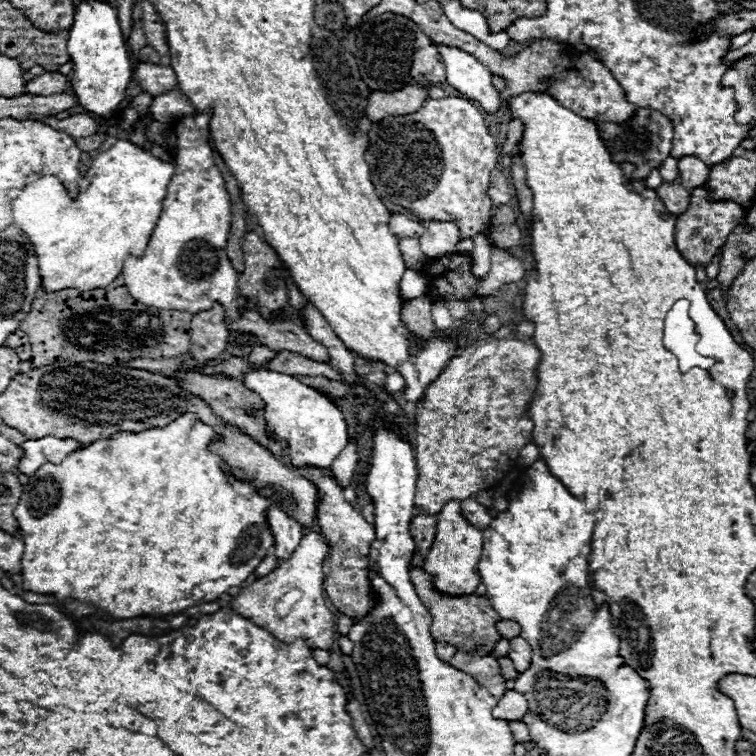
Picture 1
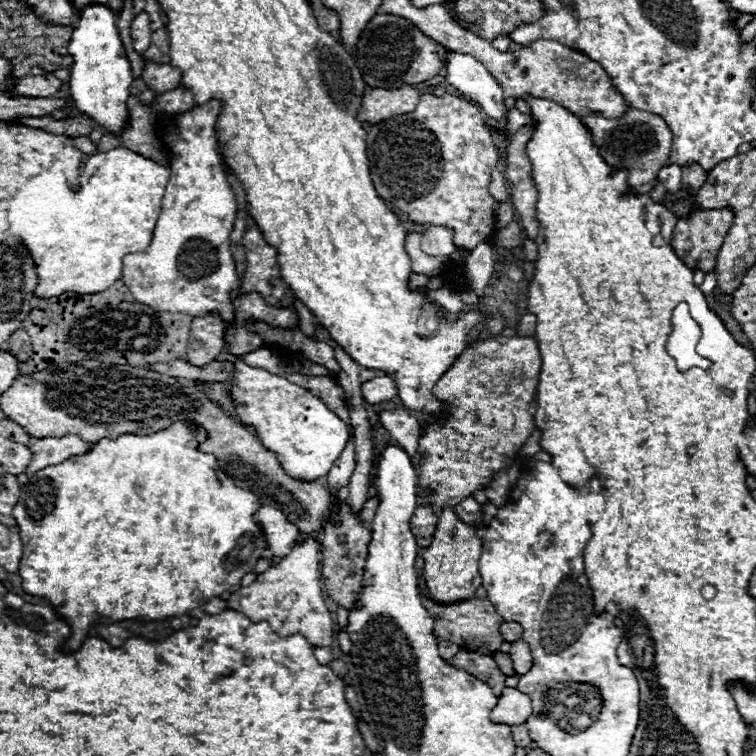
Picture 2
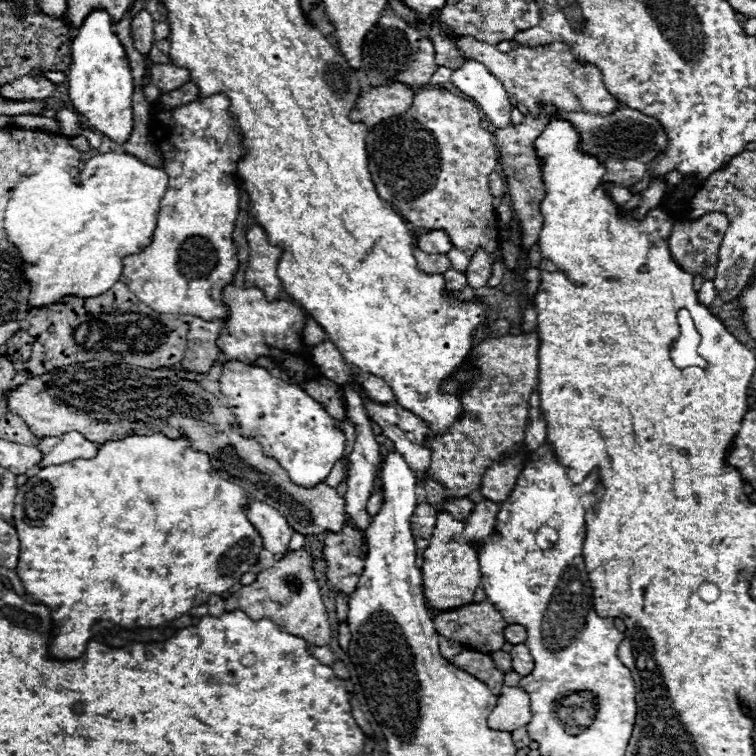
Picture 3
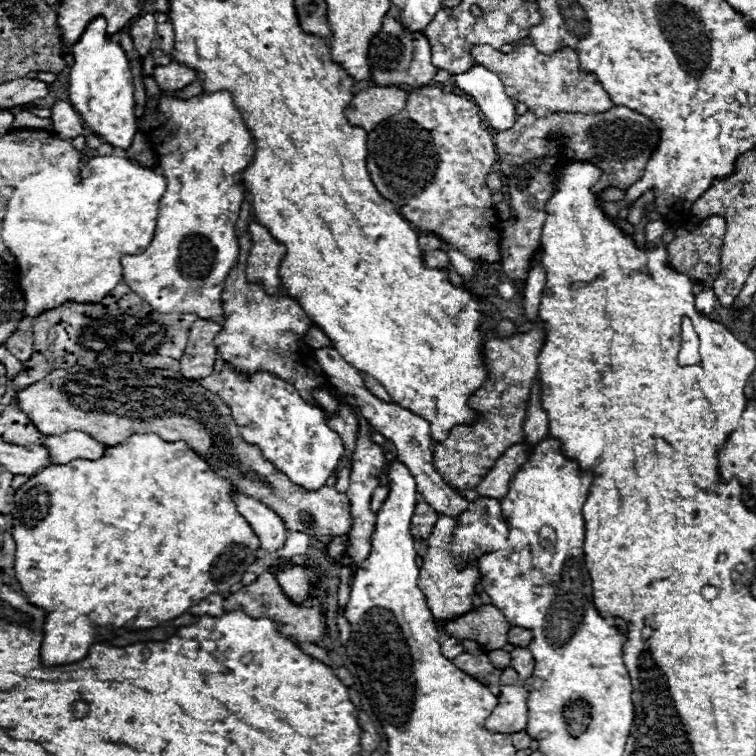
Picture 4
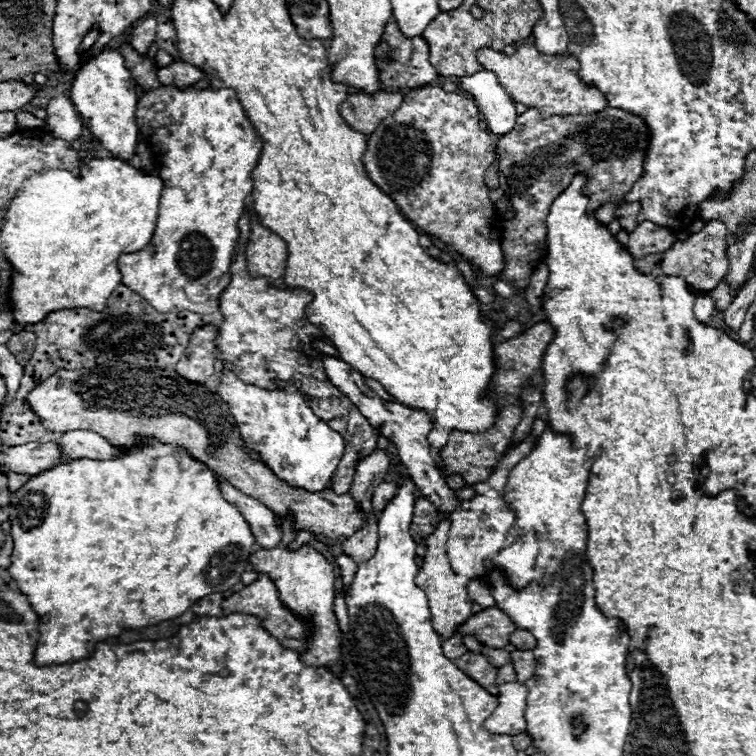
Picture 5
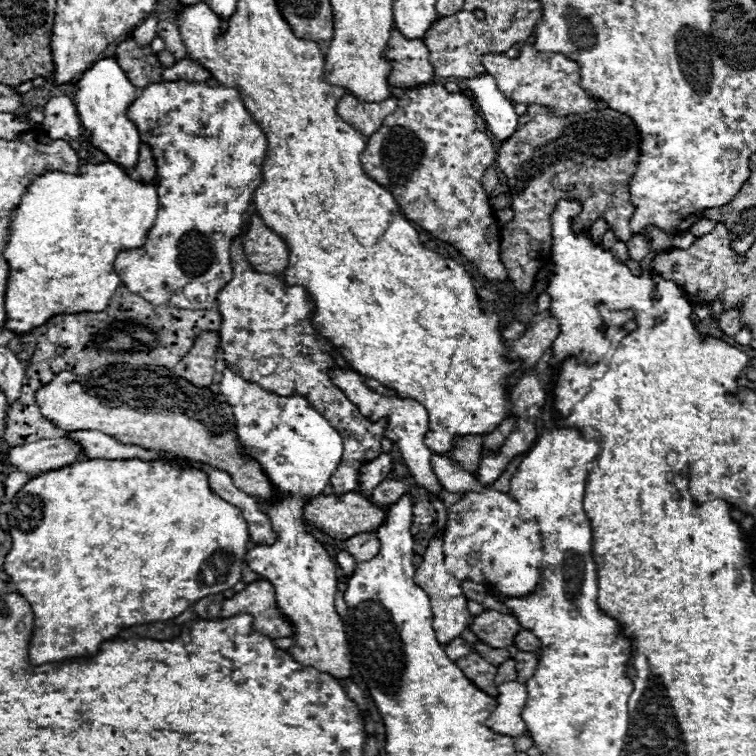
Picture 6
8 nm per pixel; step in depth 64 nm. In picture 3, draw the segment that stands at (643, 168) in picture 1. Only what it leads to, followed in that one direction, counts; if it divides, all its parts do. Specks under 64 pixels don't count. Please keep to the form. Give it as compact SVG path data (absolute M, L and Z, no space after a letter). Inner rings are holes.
M618 108L616 112L608 114L608 116L600 116L600 114L584 114L584 112L570 112L570 114L558 114L560 118L566 118L576 130L578 136L582 138L582 150L588 154L594 154L594 158L598 158L604 166L606 166L606 174L604 174L604 182L612 182L618 186L634 186L638 184L646 170L648 164L666 150L666 132L660 126L660 122L652 116L646 116L638 110L632 108Z

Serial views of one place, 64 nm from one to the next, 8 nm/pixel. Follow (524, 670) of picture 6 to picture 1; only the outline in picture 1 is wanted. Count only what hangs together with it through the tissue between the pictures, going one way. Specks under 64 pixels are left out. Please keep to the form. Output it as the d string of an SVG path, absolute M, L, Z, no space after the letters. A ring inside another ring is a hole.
M512 638L510 640L510 652L508 652L508 658L514 662L514 668L518 672L522 670L528 670L530 668L530 660L532 660L532 650L528 646L528 642L524 638Z

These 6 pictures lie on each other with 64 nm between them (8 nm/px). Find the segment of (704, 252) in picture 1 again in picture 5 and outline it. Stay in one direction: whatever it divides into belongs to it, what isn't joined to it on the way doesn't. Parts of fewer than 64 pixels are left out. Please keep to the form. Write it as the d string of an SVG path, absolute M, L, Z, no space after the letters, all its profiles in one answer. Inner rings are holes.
M720 220L706 222L706 228L698 234L692 234L686 242L674 242L672 248L668 248L662 254L650 254L642 260L634 260L634 266L642 270L642 274L650 274L650 270L660 262L664 274L674 274L680 278L686 278L690 282L690 288L694 292L708 294L712 292L720 280L728 274L728 256L726 256L726 226Z

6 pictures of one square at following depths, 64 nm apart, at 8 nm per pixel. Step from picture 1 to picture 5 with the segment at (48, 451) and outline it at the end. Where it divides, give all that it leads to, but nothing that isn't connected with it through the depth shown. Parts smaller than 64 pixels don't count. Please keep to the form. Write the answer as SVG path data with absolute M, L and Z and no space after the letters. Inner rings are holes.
M70 430L64 432L58 440L68 460L90 458L90 460L108 460L122 454L122 448L106 442L100 434L92 430Z

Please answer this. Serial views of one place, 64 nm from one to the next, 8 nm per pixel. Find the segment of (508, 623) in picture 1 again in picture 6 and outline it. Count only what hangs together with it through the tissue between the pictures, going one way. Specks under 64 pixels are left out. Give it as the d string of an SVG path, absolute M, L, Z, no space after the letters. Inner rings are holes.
M522 630L514 638L514 646L518 650L522 650L522 652L536 652L540 648L540 642L538 642L538 638L530 630Z

